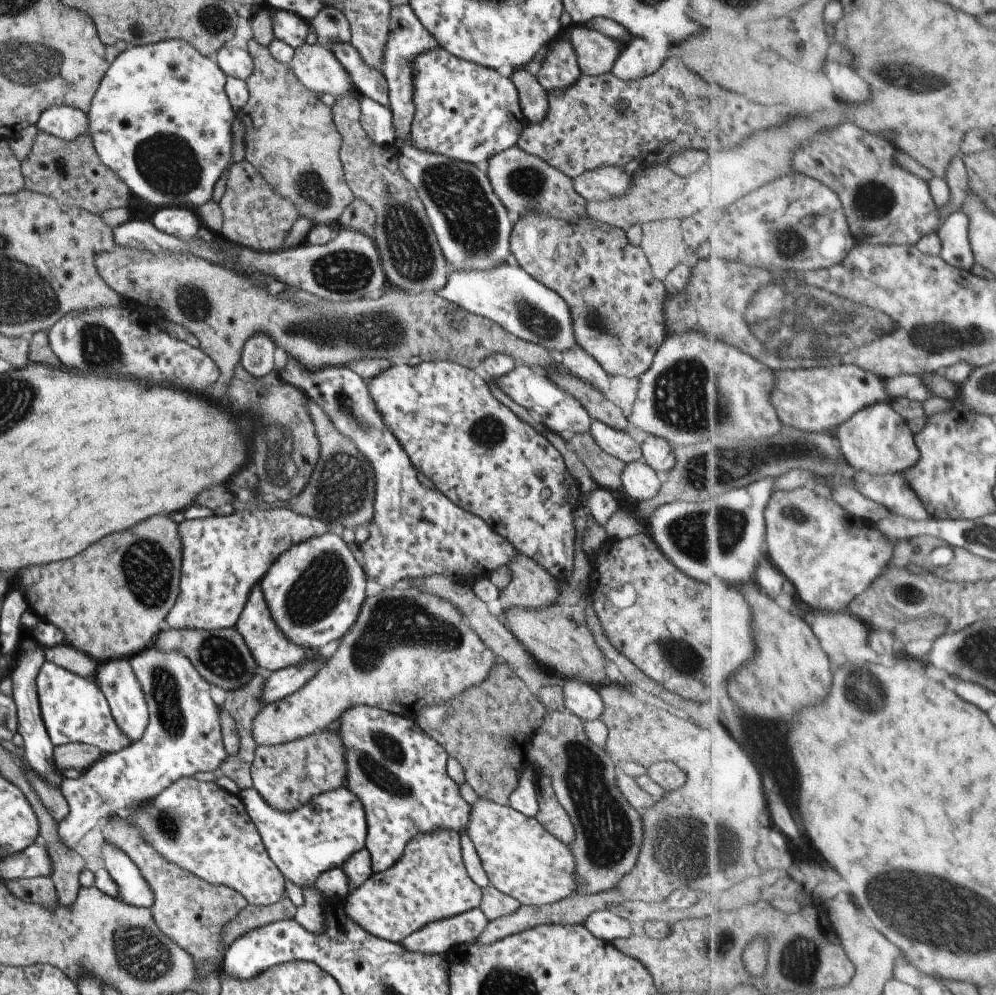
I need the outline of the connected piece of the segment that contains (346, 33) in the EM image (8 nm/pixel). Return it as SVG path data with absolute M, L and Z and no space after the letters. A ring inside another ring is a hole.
M334 6L321 7L308 22L309 30L317 35L317 43L327 47L335 41L346 43L350 40L350 28L344 14Z

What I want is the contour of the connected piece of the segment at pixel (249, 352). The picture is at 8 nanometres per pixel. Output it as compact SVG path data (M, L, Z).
M265 333L251 335L240 352L241 366L255 378L265 376L273 368L275 346Z

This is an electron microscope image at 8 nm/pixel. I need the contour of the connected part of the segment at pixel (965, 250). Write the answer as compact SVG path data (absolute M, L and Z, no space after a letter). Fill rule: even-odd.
M959 210L942 221L942 225L937 230L944 246L941 257L951 266L968 271L975 266L976 262L974 250L968 247L969 225L969 215Z

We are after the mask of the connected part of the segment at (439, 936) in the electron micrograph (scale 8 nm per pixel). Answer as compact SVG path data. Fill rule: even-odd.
M479 907L421 925L400 945L414 953L443 955L450 948L473 943L486 925Z

